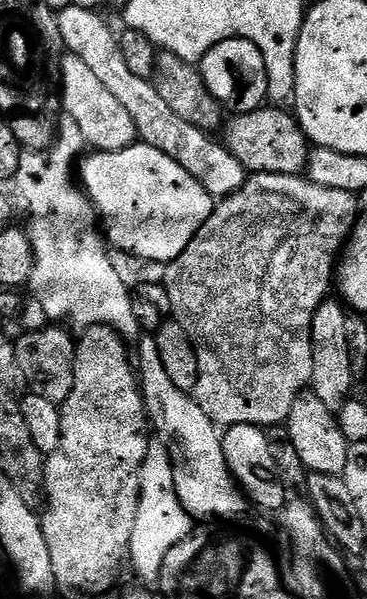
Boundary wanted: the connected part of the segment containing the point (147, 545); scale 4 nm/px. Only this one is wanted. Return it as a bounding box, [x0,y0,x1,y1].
[130,439,193,583]

